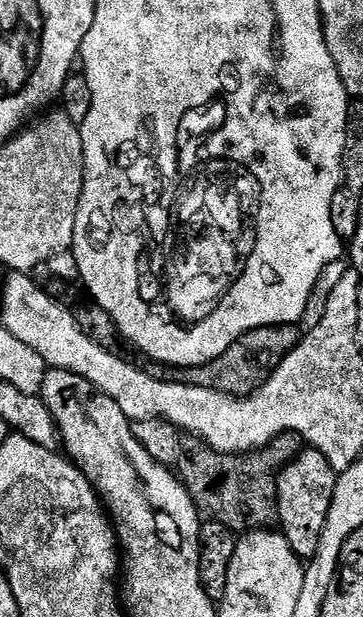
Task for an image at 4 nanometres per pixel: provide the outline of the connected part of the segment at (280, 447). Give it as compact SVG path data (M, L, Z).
M284 432L274 444L262 450L242 454L218 452L198 438L187 438L183 441L183 456L177 465L177 475L200 513L221 522L221 526L229 531L244 533L249 520L256 529L267 530L272 527L272 516L277 510L275 499L279 476L283 467L300 451L301 441L294 432Z

